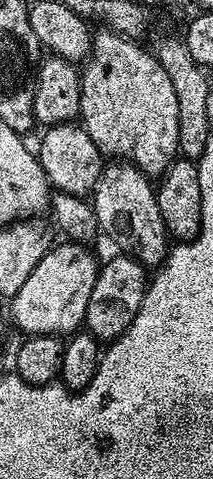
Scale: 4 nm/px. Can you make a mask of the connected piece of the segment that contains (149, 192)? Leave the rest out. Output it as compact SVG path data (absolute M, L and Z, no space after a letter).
M112 160L104 167L104 171L98 176L98 184L93 188L90 201L92 211L96 214L96 225L110 241L117 247L117 251L131 254L146 268L156 268L163 263L170 249L170 235L164 227L162 212L158 212L158 200L156 191L149 175L143 174L138 167L127 160Z

